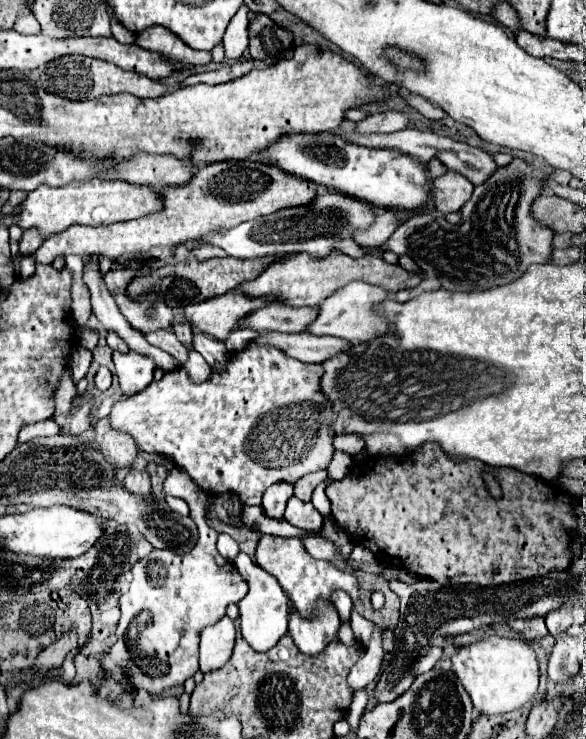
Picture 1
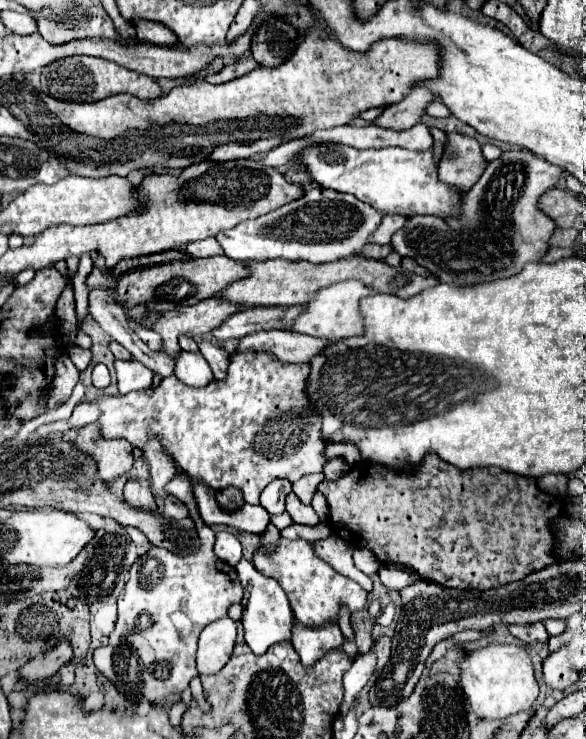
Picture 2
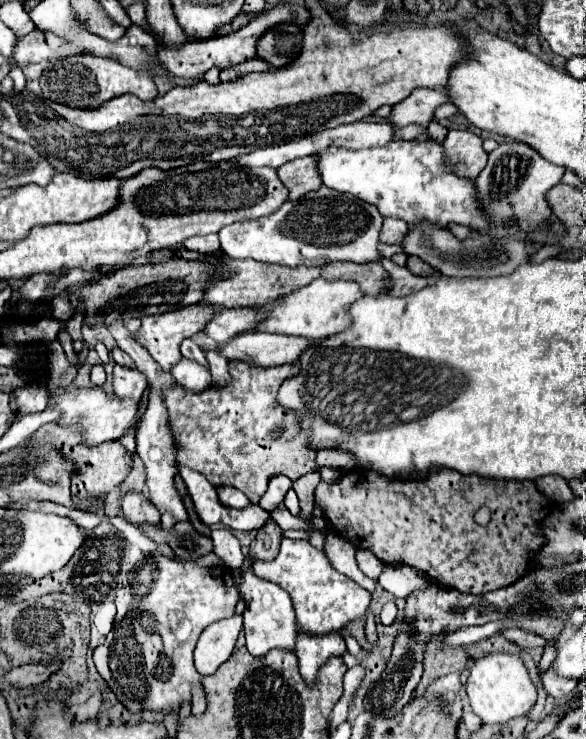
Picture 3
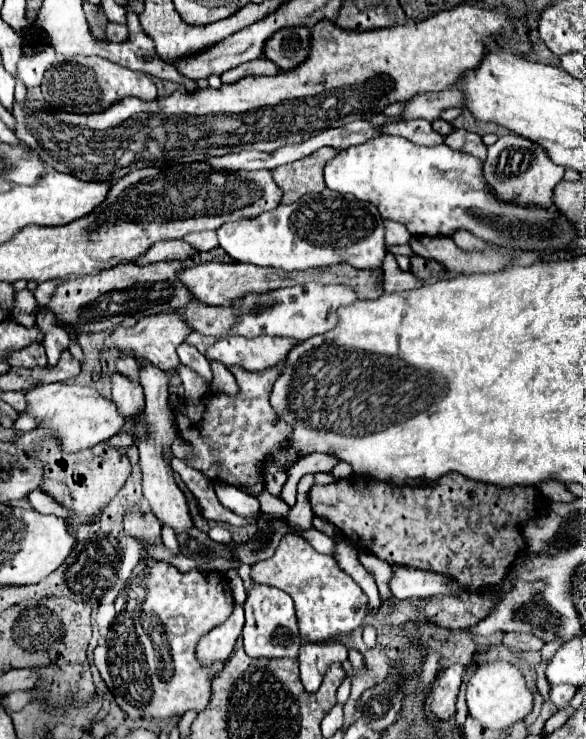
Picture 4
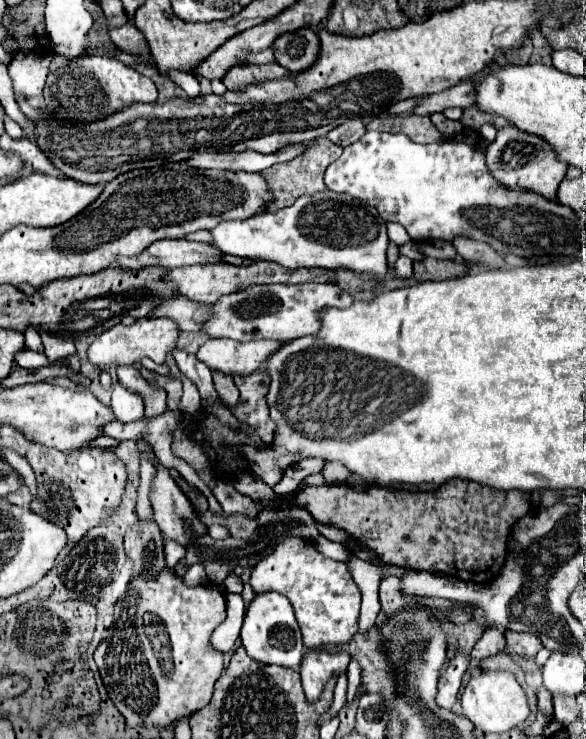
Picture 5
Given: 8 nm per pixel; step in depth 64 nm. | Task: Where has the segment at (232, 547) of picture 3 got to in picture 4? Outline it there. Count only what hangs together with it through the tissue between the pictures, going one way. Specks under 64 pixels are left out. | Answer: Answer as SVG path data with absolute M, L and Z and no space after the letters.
M214 526L214 528L210 528L208 536L210 536L214 542L222 542L222 544L230 544L230 542L232 542L232 536L230 536L230 532L228 532L224 526Z

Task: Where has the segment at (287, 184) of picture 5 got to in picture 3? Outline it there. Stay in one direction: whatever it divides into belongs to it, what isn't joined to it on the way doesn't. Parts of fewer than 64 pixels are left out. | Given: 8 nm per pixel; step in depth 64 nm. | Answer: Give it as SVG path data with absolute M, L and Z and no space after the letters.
M306 156L292 160L278 168L280 182L286 184L290 190L288 200L298 200L300 196L318 190L322 186L320 174L318 174L318 156Z

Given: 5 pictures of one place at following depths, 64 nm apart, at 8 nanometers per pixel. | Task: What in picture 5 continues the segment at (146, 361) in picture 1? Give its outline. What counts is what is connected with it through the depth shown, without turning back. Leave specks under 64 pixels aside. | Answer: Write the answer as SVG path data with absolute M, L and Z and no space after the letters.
M114 384L114 390L112 390L112 412L114 412L118 422L128 424L128 422L136 422L136 420L142 418L144 406L142 406L140 396L134 396L124 386Z

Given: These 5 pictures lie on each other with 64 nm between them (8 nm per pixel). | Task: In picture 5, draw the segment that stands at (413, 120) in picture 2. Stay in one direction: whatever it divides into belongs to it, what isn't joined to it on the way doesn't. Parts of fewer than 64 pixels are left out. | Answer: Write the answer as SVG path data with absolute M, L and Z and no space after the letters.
M472 78L472 80L460 82L454 88L448 88L444 92L428 96L420 106L414 108L414 114L430 116L432 112L442 112L444 108L450 108L450 106L468 108L474 104L474 100L476 100L476 80Z

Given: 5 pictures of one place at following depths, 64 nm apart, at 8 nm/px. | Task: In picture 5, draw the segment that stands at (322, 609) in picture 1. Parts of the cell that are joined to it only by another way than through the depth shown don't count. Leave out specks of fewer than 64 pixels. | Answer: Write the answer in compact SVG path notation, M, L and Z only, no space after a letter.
M320 650L306 652L300 666L302 688L306 694L306 700L318 702L324 692L326 682L336 674L344 674L348 664L350 664L350 656L346 652L336 652L336 654L328 654Z

